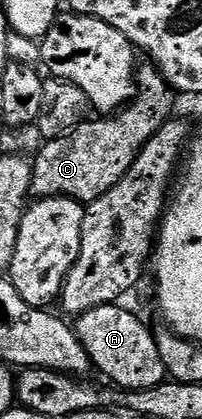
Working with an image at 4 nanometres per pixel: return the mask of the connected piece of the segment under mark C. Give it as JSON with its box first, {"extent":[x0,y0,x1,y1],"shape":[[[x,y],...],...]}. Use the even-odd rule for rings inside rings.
{"extent":[32,61,176,205],"shape":[[[146,61],[143,67],[141,64],[136,75],[137,94],[125,109],[109,117],[91,118],[81,123],[77,131],[58,139],[45,140],[32,159],[32,191],[35,196],[65,195],[85,205],[96,201],[96,197],[104,197],[104,193],[119,183],[124,173],[128,173],[142,146],[171,118],[170,110],[176,98],[166,76],[153,62]]]}

